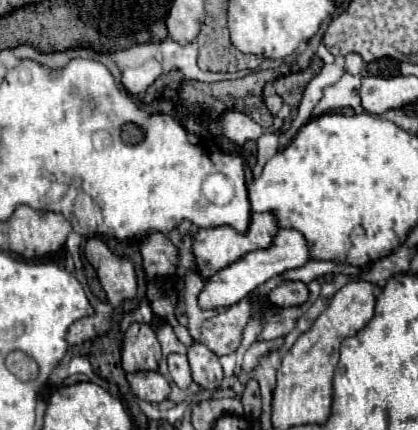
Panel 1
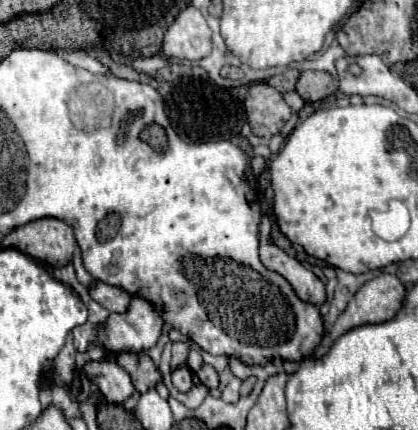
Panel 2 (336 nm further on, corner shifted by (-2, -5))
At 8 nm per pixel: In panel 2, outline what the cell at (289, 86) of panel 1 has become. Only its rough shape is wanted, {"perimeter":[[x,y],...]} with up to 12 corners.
{"perimeter":[[301,71],[297,93],[309,103],[337,89],[325,71]]}

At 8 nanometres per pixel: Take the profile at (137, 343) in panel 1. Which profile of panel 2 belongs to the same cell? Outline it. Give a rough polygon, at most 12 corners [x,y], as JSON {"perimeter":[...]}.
{"perimeter":[[123,351],[115,361],[139,393],[153,389],[161,373],[147,353]]}

